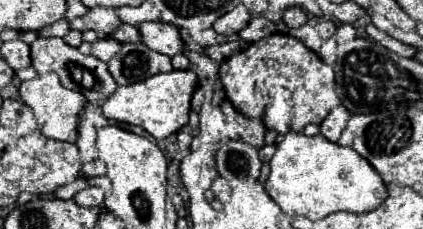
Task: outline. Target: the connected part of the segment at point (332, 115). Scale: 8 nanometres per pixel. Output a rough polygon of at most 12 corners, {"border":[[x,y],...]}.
{"border":[[337,106],[319,124],[327,140],[335,142],[349,114]]}

